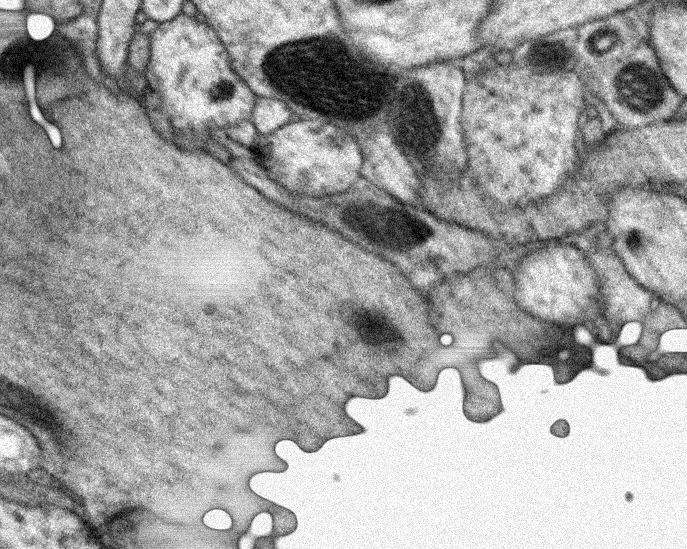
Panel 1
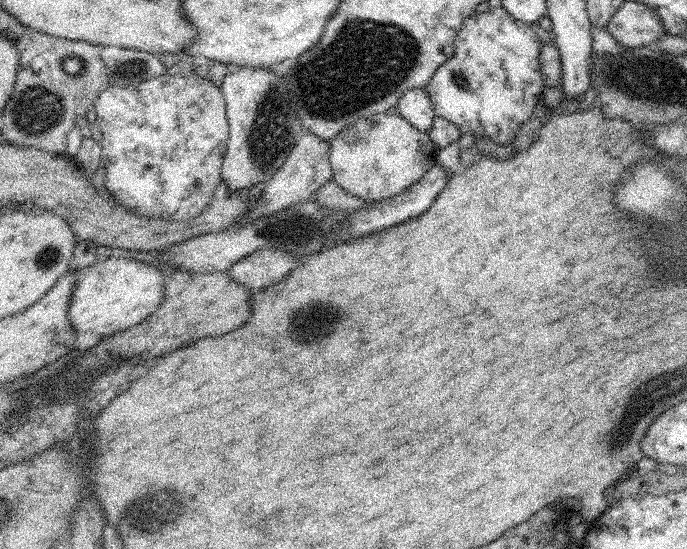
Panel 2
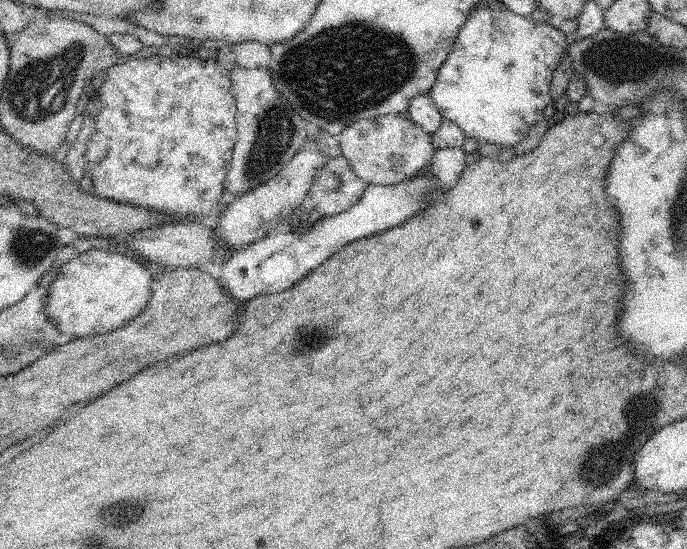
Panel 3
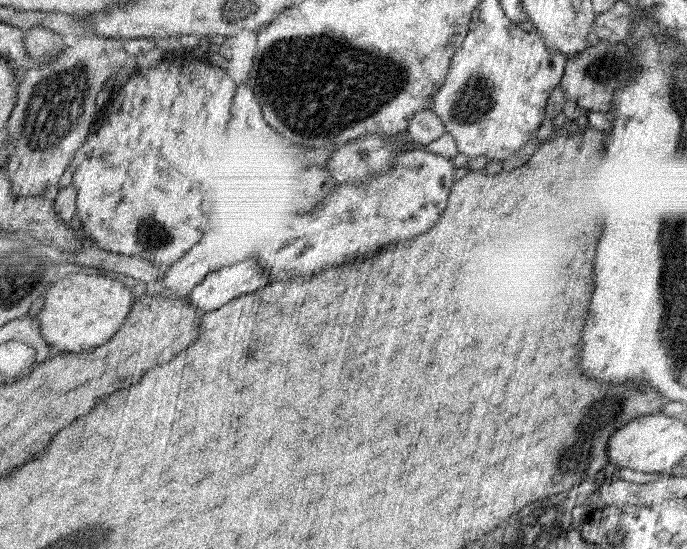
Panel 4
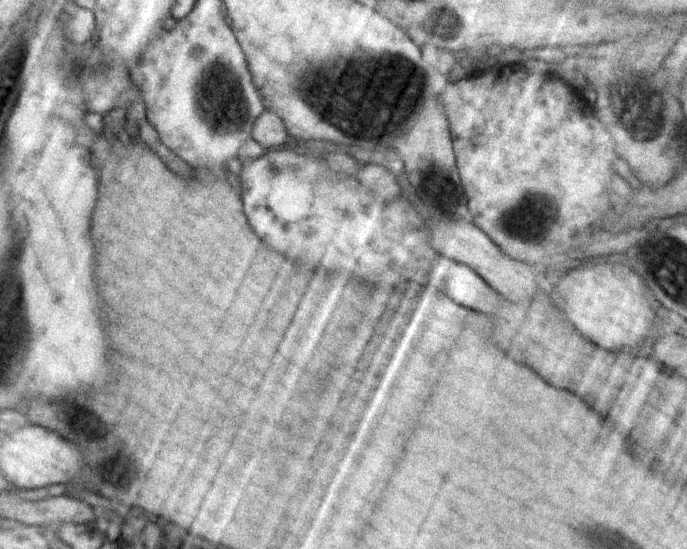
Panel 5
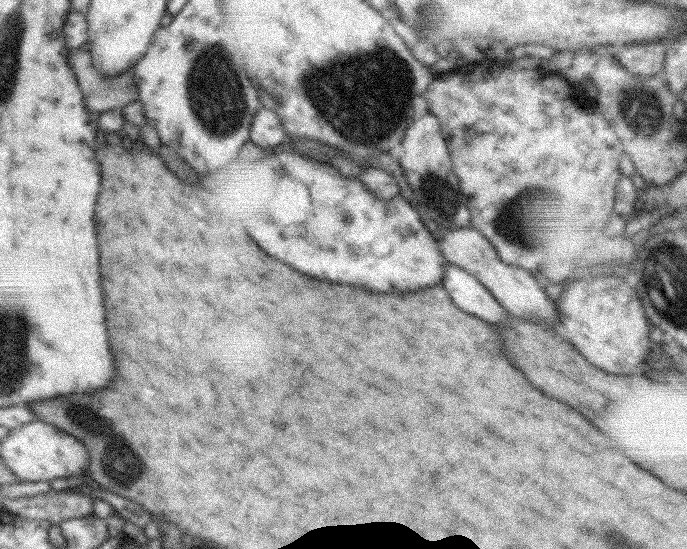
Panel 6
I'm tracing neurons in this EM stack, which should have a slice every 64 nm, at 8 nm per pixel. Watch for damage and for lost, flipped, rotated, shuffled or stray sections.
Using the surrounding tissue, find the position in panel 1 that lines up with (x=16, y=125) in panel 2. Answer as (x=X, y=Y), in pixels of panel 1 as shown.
(x=660, y=102)

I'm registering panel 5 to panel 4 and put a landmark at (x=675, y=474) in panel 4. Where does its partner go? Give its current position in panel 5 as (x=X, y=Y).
(x=3, y=490)

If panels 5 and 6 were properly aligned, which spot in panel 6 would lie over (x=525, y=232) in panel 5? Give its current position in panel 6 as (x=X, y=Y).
(x=523, y=234)

